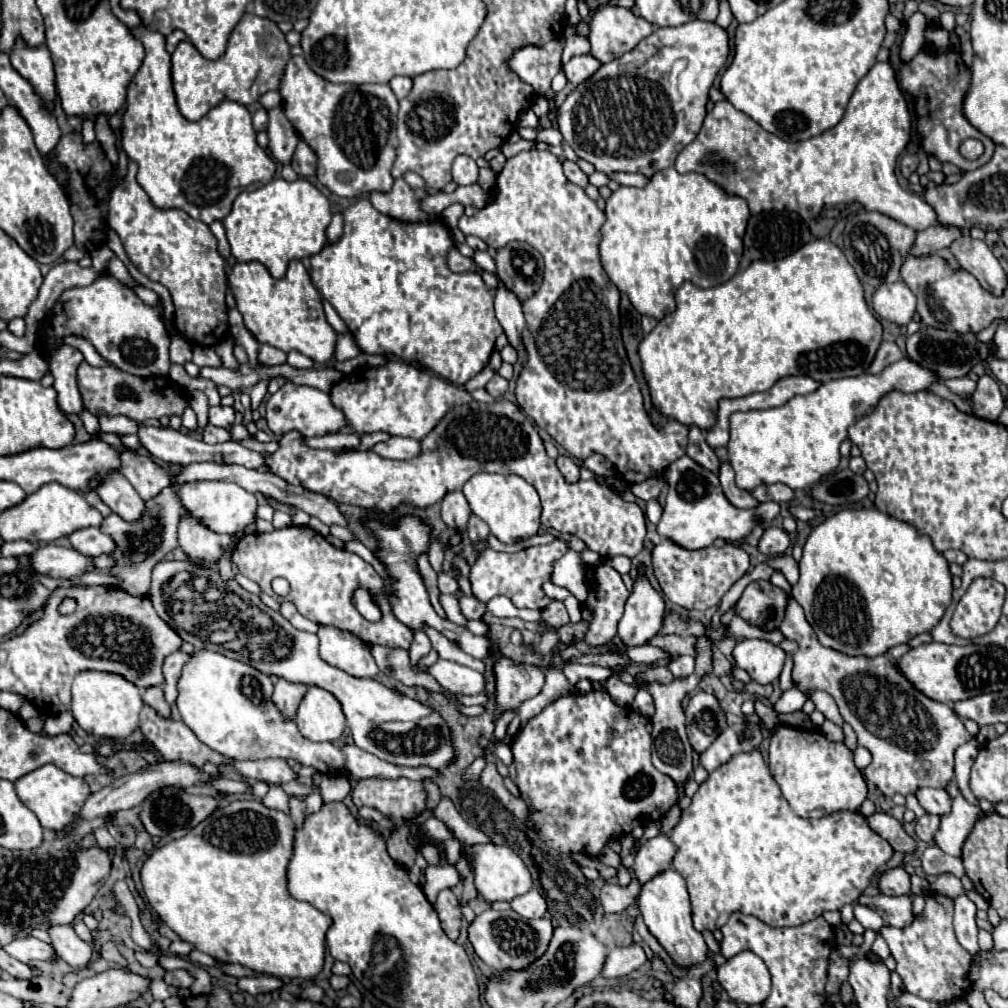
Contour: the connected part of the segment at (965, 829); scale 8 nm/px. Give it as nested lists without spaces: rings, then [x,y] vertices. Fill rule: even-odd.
[[[947,783],[945,791],[949,793],[953,805],[951,805],[951,813],[941,817],[941,825],[935,833],[935,843],[941,851],[953,857],[961,857],[963,841],[973,829],[973,823],[983,815],[983,811],[977,805],[969,803],[959,793],[959,787],[955,783]]]

